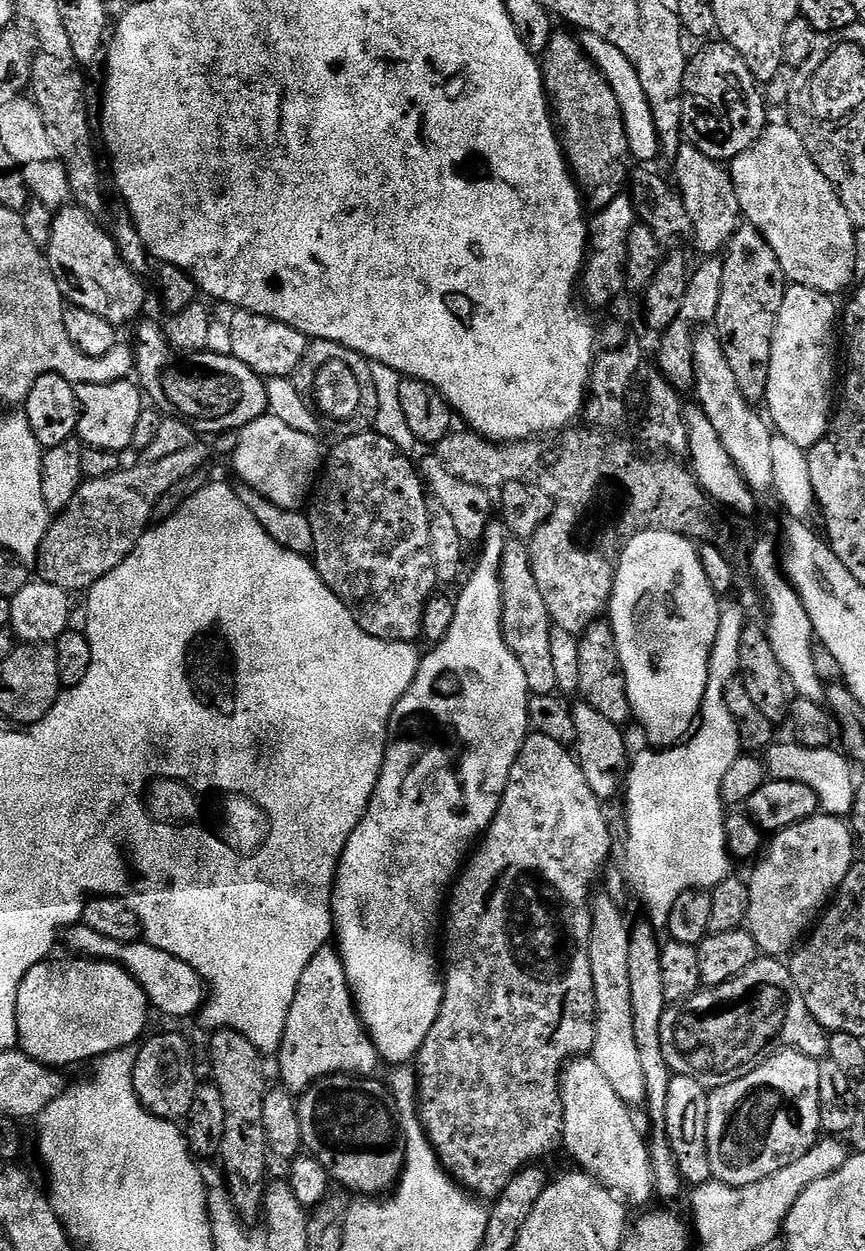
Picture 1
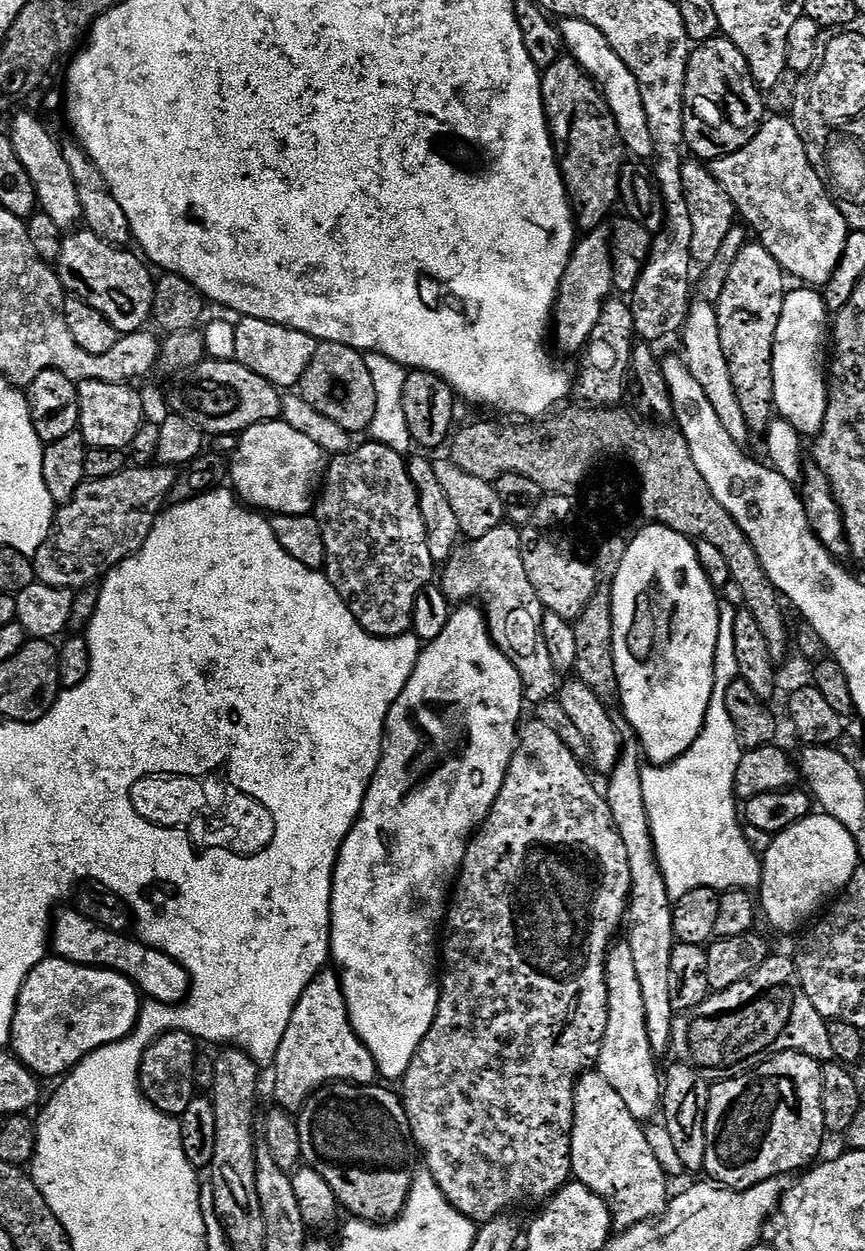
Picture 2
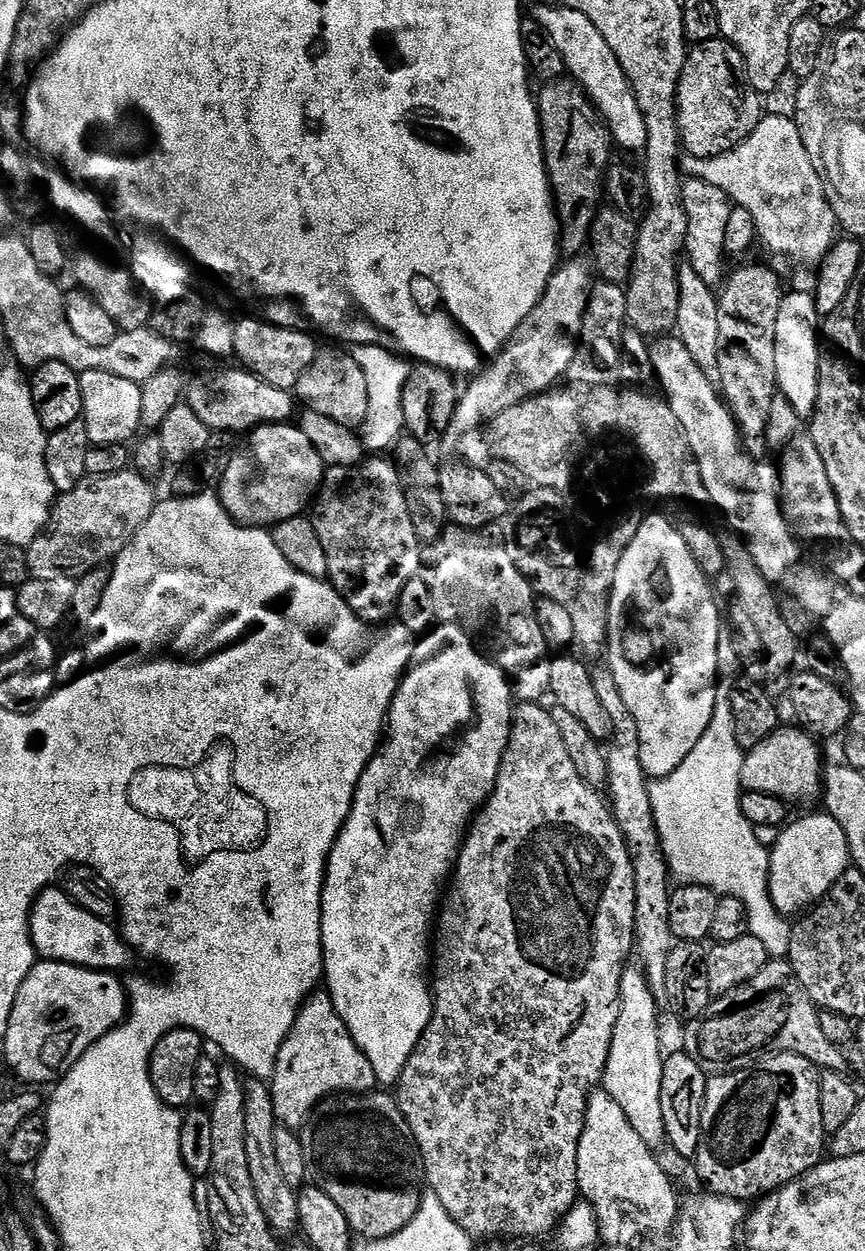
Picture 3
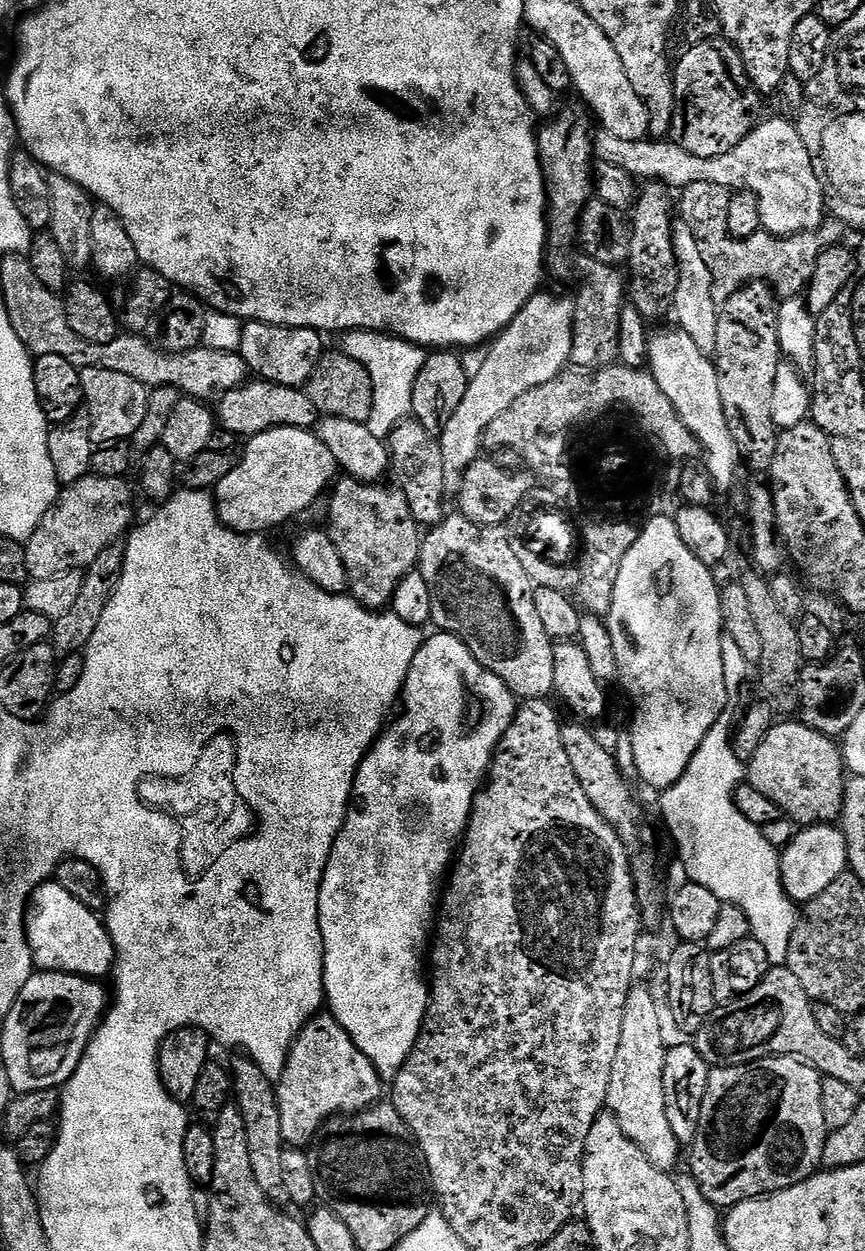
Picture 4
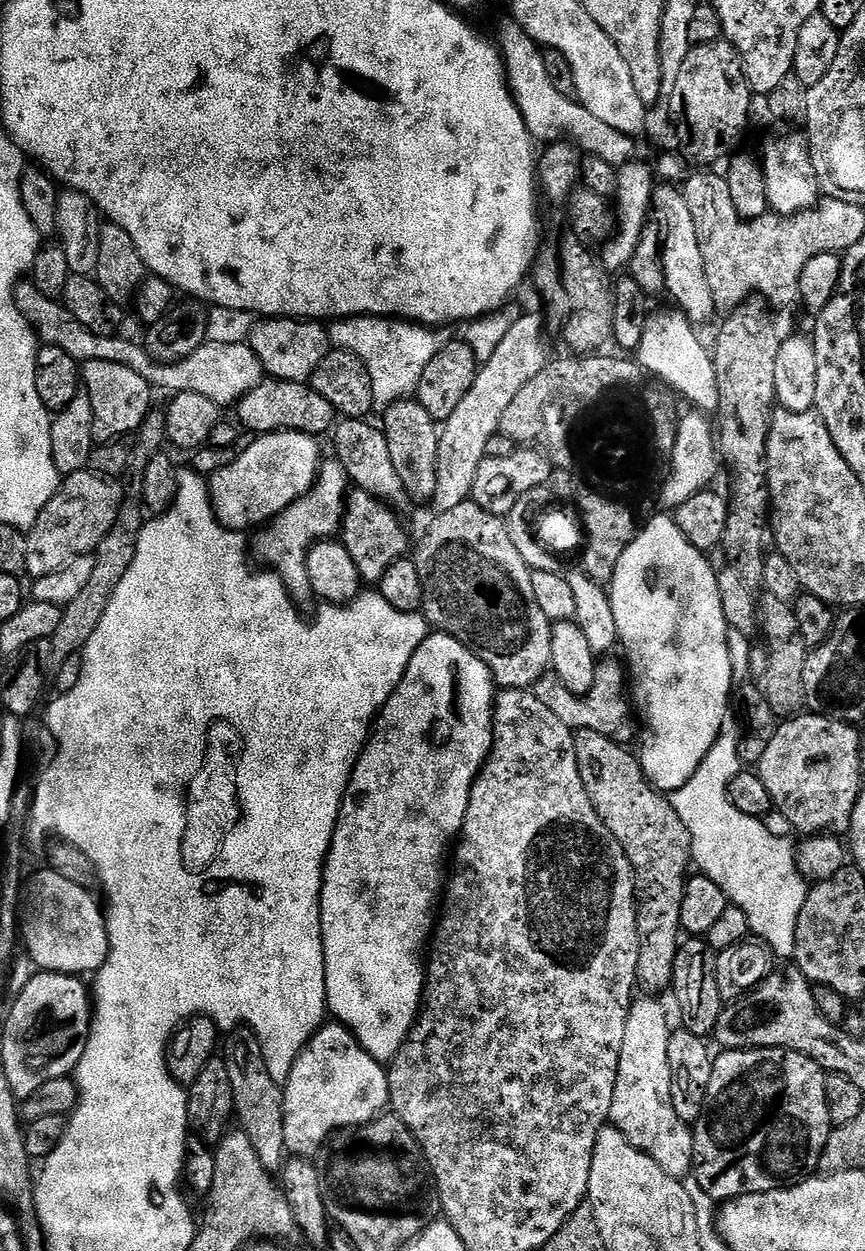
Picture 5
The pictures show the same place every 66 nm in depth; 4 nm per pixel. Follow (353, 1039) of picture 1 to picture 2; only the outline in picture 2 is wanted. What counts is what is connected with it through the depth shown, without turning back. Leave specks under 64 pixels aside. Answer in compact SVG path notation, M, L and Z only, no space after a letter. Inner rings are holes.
M321 970L310 982L310 986L302 990L302 998L298 998L298 1006L294 1006L294 1014L290 1014L290 1026L286 1026L286 1034L282 1034L282 1042L278 1046L274 1065L276 1081L272 1084L272 1092L276 1095L275 1103L285 1112L295 1113L303 1108L305 1102L326 1084L337 1082L375 1084L378 1080L374 1058L358 1038L352 1020L348 1017L348 1007L344 998L344 987L340 985L340 977L335 971L328 971Z

